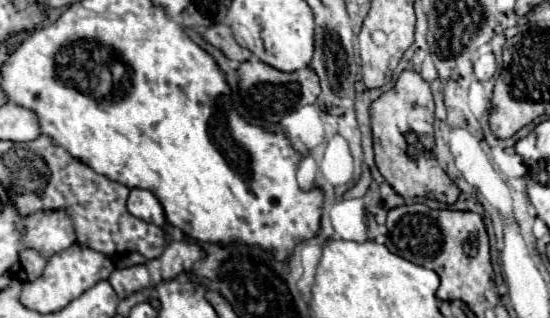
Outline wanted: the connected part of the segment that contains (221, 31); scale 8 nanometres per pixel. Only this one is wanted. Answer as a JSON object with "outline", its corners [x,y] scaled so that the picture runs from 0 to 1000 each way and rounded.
{"outline":[[[389,75],[382,94],[371,94],[367,113],[371,113],[371,126],[382,132],[385,145],[400,151],[418,189],[447,195],[447,189],[458,182],[458,164],[447,157],[447,151],[440,151],[440,145],[425,126],[425,113],[422,113],[422,101],[418,101],[418,88],[415,88],[411,75]]]}

